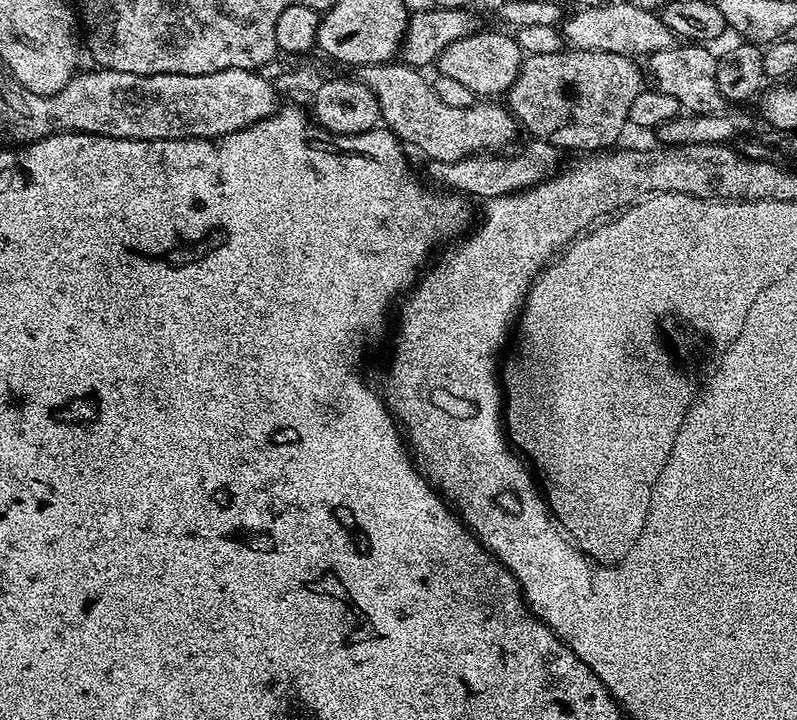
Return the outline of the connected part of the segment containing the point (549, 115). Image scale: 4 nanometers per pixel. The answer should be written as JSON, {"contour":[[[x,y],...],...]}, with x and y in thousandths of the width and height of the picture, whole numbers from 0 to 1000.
{"contour":[[[716,65],[695,75],[659,76],[650,108],[635,129],[635,149],[664,190],[690,197],[704,208],[714,206],[723,211],[718,214],[748,214],[767,207],[783,178],[789,176],[790,147],[811,121],[809,96],[798,89],[802,88],[792,78]]]}

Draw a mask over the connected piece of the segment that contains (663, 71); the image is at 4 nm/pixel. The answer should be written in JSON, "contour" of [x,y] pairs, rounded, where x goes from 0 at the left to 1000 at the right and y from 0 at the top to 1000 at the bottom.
{"contour":[[[853,58],[849,60],[847,67],[827,69],[827,72],[813,78],[811,83],[811,94],[816,101],[816,111],[821,121],[831,131],[841,131],[846,135],[852,142],[854,151],[863,158],[876,161],[896,158],[897,156],[910,154],[911,150],[908,132],[901,125],[901,114],[898,113],[898,85],[901,78],[897,71],[893,74],[888,67],[892,65],[878,58]]]}

